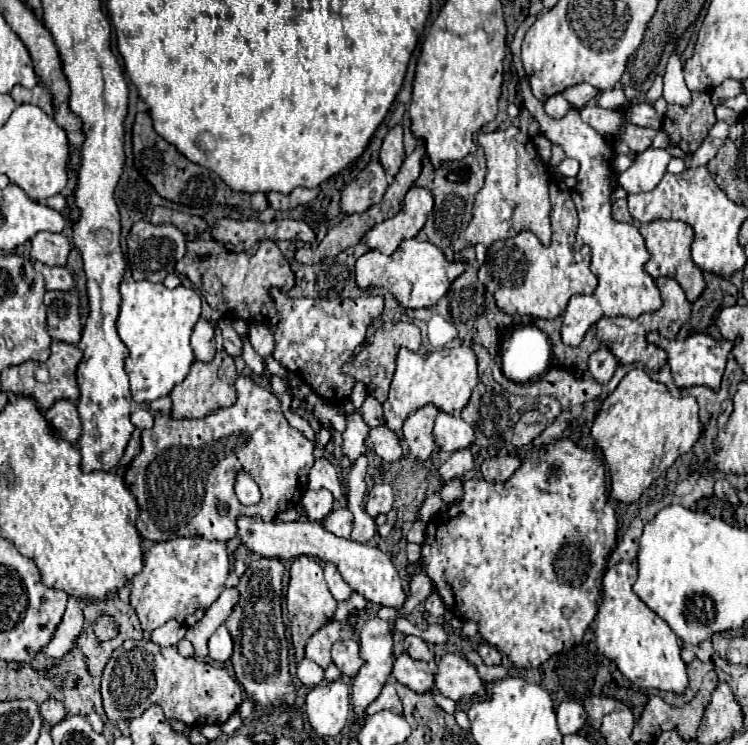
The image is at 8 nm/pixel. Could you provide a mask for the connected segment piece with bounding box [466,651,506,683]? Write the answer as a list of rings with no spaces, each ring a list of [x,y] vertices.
[[[476,651],[468,653],[466,659],[476,667],[478,677],[480,677],[484,683],[492,683],[492,681],[496,681],[496,679],[500,679],[500,677],[506,675],[506,669],[504,669],[502,665],[498,665],[498,667],[488,667],[488,665],[484,665],[484,661],[480,659],[480,655],[478,655]]]

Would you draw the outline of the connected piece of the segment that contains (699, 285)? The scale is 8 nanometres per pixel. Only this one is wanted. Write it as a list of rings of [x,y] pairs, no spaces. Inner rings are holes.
[[[616,199],[614,201],[612,217],[616,221],[634,223],[638,227],[638,231],[642,233],[642,237],[646,241],[646,249],[650,251],[650,261],[646,263],[646,271],[654,279],[658,279],[658,277],[674,277],[680,283],[680,287],[684,289],[688,301],[696,301],[700,297],[700,293],[704,291],[704,279],[702,279],[700,267],[696,267],[696,263],[690,257],[690,245],[694,241],[694,231],[692,231],[692,227],[688,223],[674,221],[674,219],[656,219],[656,221],[650,221],[650,223],[640,223],[640,221],[632,219],[632,215],[628,213],[626,199]]]

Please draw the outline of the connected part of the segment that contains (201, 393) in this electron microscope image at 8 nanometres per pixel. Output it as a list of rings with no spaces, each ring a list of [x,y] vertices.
[[[222,349],[214,355],[212,361],[202,363],[202,361],[194,361],[190,373],[186,375],[186,379],[176,385],[170,393],[172,397],[172,415],[176,419],[180,417],[206,417],[208,413],[212,413],[212,409],[218,407],[228,407],[236,401],[236,365],[234,359]]]

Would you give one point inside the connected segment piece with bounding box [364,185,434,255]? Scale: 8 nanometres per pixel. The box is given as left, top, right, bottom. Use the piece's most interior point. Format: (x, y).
(386, 236)

